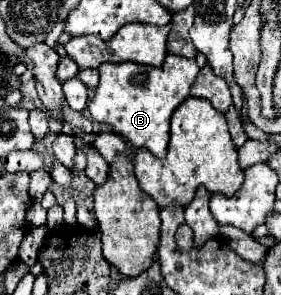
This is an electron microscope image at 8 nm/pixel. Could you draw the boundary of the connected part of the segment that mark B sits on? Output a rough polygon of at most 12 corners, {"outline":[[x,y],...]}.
{"outline":[[195,58],[99,66],[91,118],[165,158]]}

